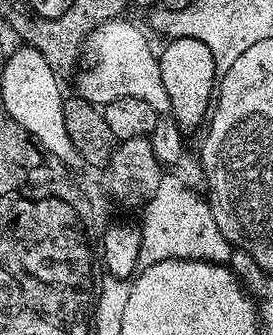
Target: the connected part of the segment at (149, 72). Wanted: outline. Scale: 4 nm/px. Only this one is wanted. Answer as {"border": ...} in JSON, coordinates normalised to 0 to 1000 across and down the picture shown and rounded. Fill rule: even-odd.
{"border":[[[447,48],[414,54],[366,72],[315,104],[308,128],[315,224],[286,245],[282,278],[308,299],[322,299],[337,313],[363,322],[392,316],[410,299],[454,299],[454,287],[498,287],[498,299],[542,299],[542,310],[557,310],[557,322],[571,322],[579,343],[619,343],[623,301],[615,299],[615,275],[601,263],[601,239],[586,239],[579,161],[571,149],[549,140],[549,125],[535,116],[538,93],[531,87],[520,93],[498,69],[458,66],[462,60]]]}

